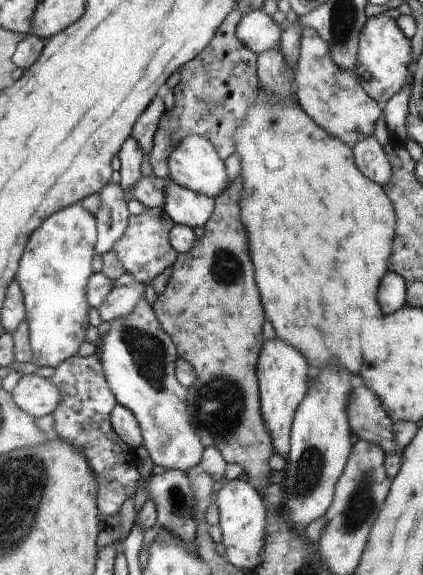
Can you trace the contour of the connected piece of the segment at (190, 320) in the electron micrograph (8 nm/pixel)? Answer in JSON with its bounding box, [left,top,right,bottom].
[152,176,273,488]

